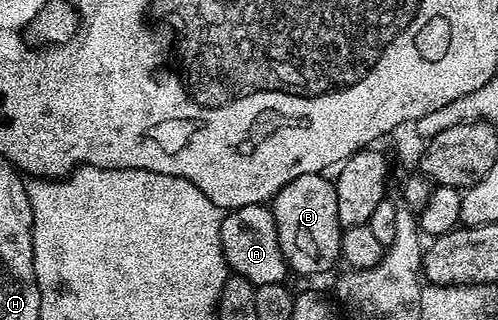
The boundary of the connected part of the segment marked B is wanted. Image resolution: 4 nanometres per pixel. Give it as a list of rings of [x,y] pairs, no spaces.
[[[325,173],[299,175],[299,179],[291,179],[291,183],[287,183],[273,196],[271,208],[275,227],[279,231],[279,247],[283,251],[283,259],[294,274],[312,278],[315,273],[325,273],[333,264],[338,264],[341,256],[343,227],[339,223],[339,203],[335,199],[335,184],[327,178]]]

